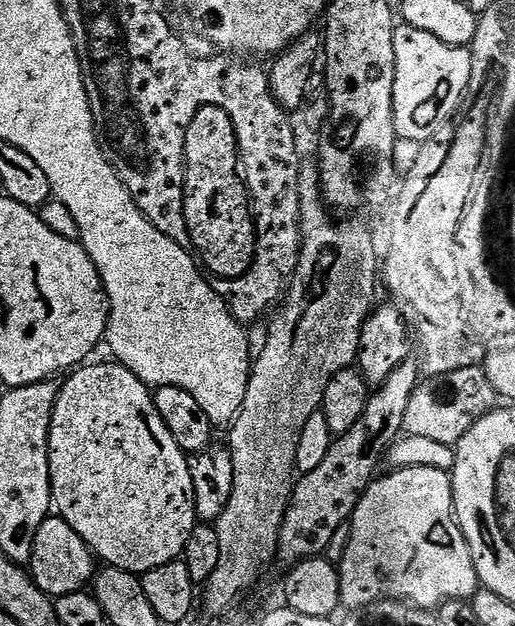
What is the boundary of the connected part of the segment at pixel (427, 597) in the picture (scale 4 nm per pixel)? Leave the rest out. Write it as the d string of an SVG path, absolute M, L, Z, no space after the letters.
M404 468L375 477L348 523L348 548L342 557L344 564L338 566L343 607L370 608L381 598L398 598L433 610L446 601L473 598L480 583L472 564L472 552L454 516L454 489L450 479L451 475L440 468Z

